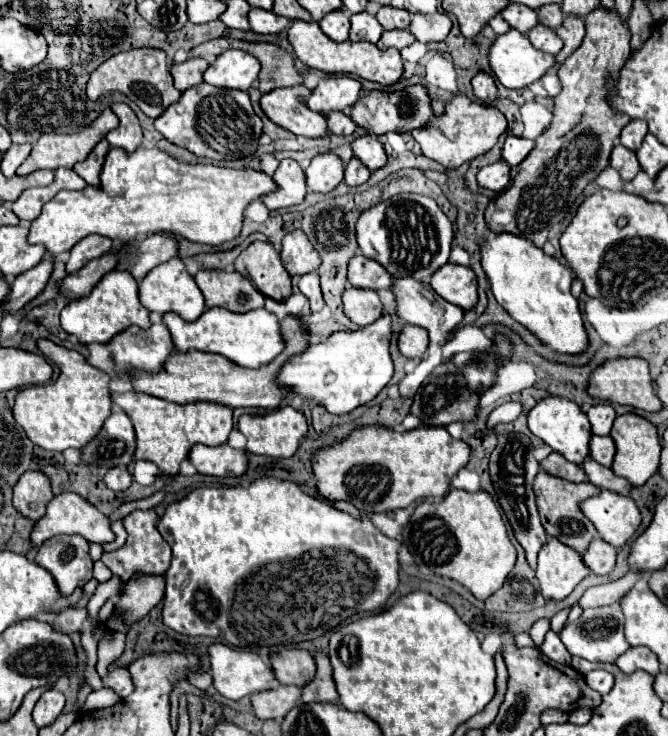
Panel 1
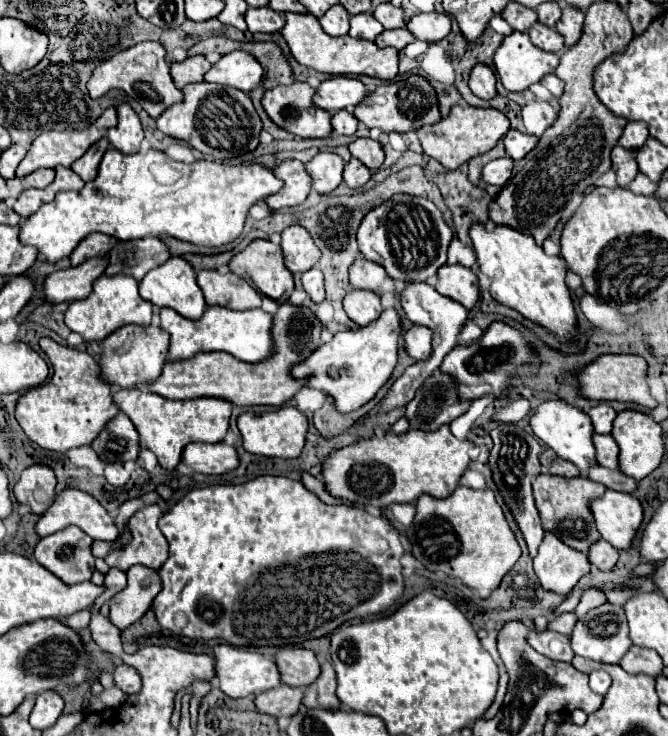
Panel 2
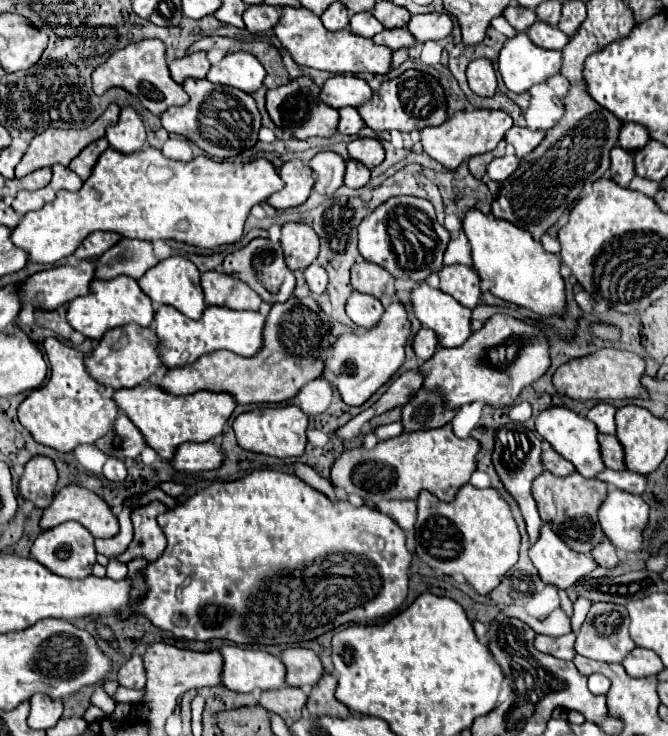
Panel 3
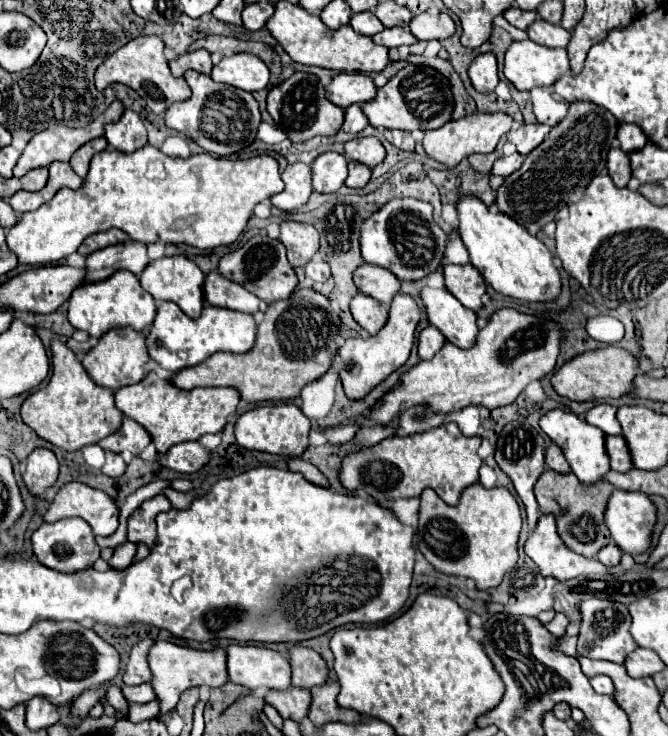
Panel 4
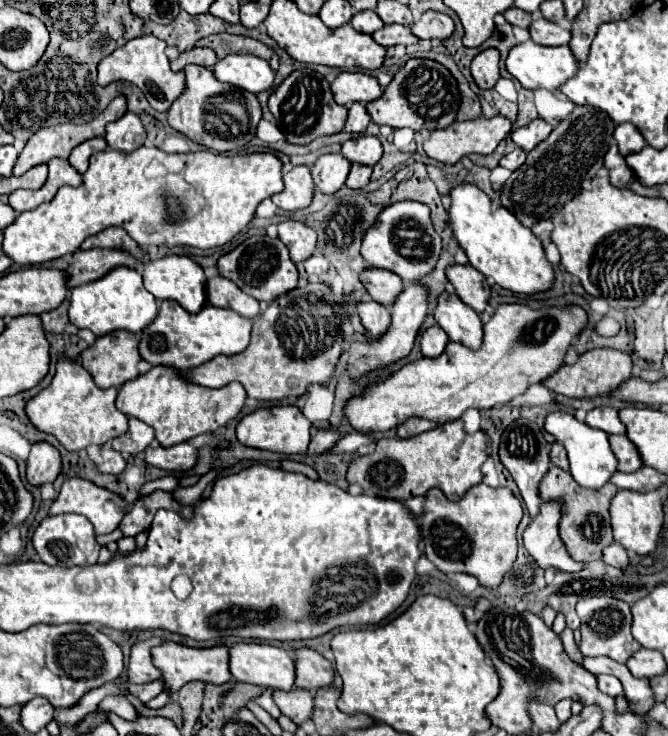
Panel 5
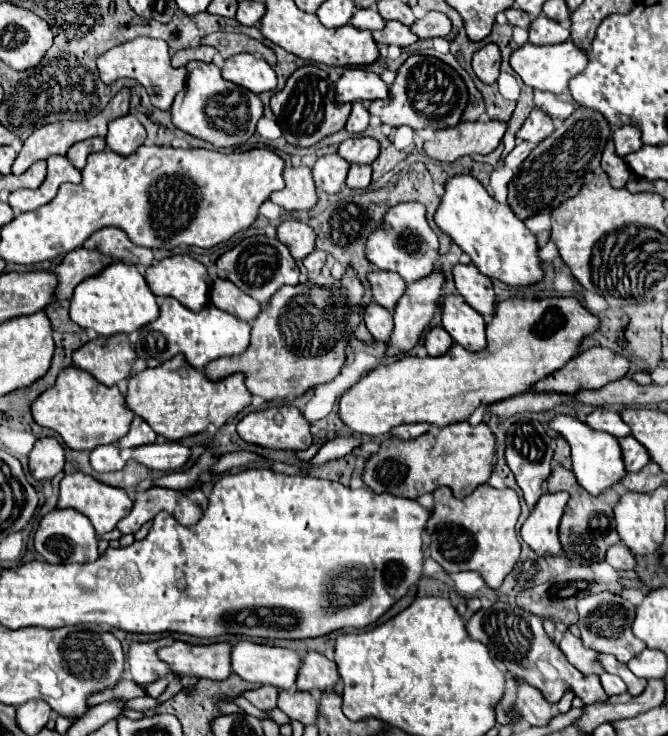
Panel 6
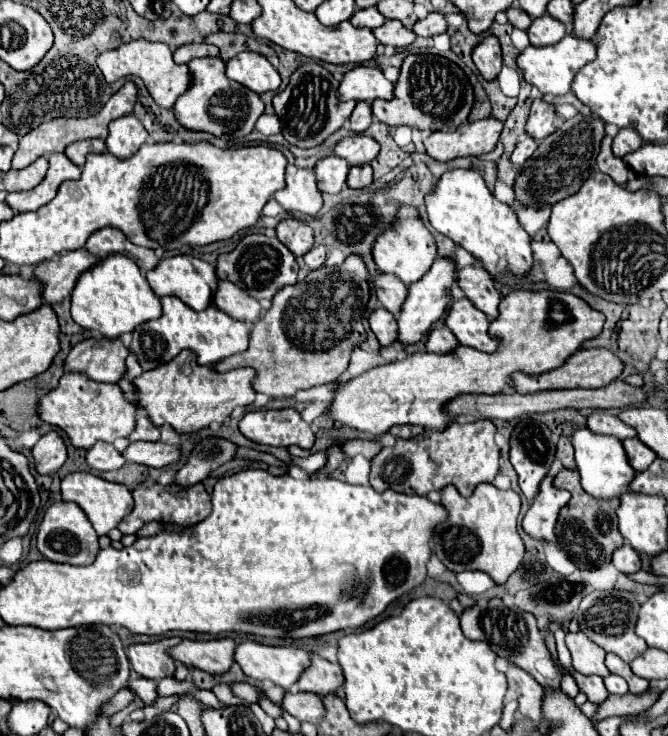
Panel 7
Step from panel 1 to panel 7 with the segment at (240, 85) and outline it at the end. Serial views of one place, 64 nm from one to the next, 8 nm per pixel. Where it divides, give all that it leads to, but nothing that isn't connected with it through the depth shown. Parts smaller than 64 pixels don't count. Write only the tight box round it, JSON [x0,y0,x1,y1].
[226,52,280,94]

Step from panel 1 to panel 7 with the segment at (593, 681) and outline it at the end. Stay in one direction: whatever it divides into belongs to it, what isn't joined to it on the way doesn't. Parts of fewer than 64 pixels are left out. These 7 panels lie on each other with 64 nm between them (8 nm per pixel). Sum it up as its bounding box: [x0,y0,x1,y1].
[604,674,628,694]

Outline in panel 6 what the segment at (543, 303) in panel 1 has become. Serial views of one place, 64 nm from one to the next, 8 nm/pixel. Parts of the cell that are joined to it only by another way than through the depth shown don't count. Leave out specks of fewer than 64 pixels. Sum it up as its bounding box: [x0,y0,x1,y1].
[434,174,544,286]

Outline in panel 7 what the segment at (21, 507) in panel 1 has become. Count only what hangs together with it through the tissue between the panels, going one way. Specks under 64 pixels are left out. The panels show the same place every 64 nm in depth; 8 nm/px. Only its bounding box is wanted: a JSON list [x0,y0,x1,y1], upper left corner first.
[32,432,66,474]

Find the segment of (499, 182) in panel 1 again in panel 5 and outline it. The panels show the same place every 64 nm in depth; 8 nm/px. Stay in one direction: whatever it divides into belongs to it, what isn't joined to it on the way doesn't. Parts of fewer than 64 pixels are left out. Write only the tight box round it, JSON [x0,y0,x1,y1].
[500,148,526,170]

